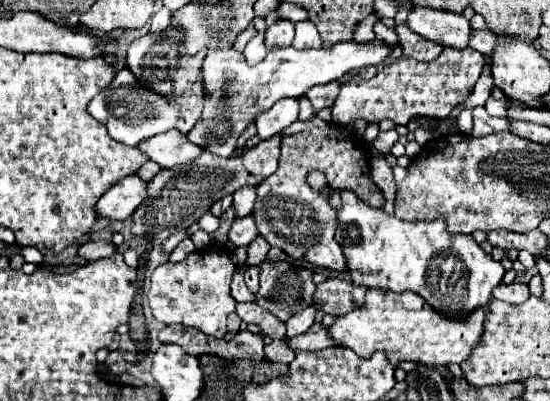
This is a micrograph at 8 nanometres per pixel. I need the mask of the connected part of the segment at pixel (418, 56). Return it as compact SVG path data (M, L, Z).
M406 22L394 26L399 44L403 49L403 58L413 58L419 62L431 62L441 54L441 46L439 44L431 44L429 40L425 40L418 34L414 33L411 28L407 28Z

